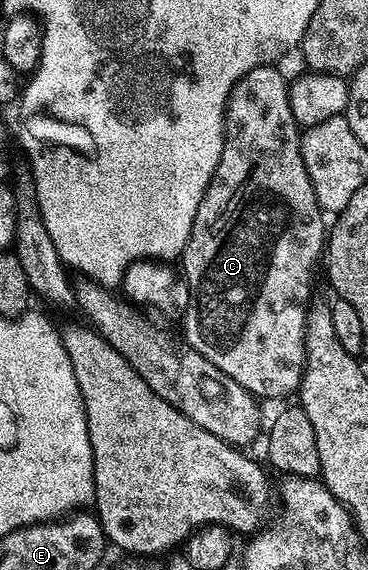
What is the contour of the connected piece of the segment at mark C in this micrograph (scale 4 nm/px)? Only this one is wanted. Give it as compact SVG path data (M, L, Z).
M261 64L259 68L248 70L248 74L244 74L244 78L235 86L230 101L226 103L226 137L222 147L222 157L196 210L190 237L180 257L182 263L180 272L190 291L190 301L184 313L186 343L192 345L200 354L204 354L204 358L208 358L212 366L224 370L228 378L240 382L240 386L244 386L246 392L251 392L255 398L261 398L263 401L278 400L281 396L292 395L293 392L295 395L302 387L302 375L306 370L306 319L312 304L310 295L314 292L314 275L317 272L319 275L328 239L328 220L326 224L325 219L327 220L327 217L316 202L316 190L312 190L312 178L304 166L302 132L296 118L292 118L287 77L282 77L281 70L274 64Z

